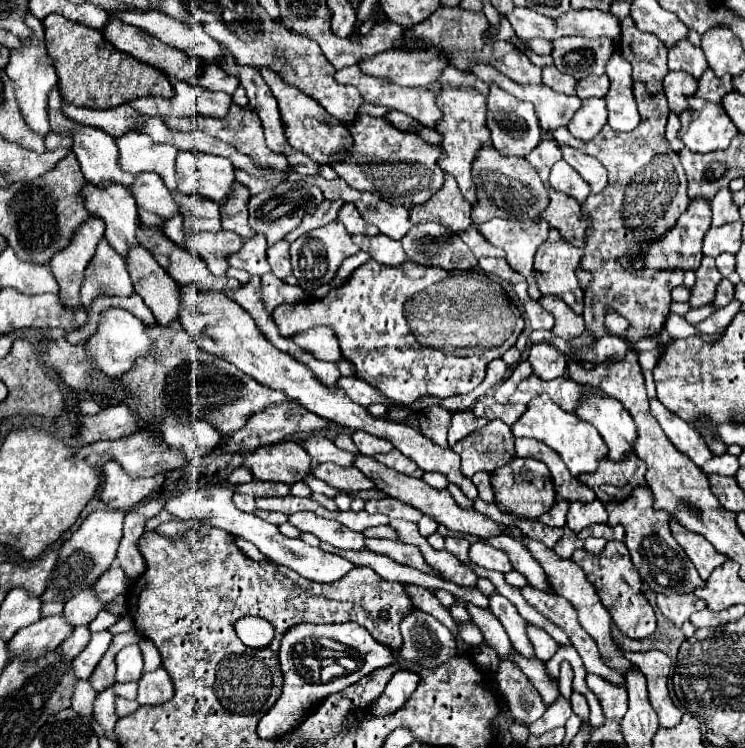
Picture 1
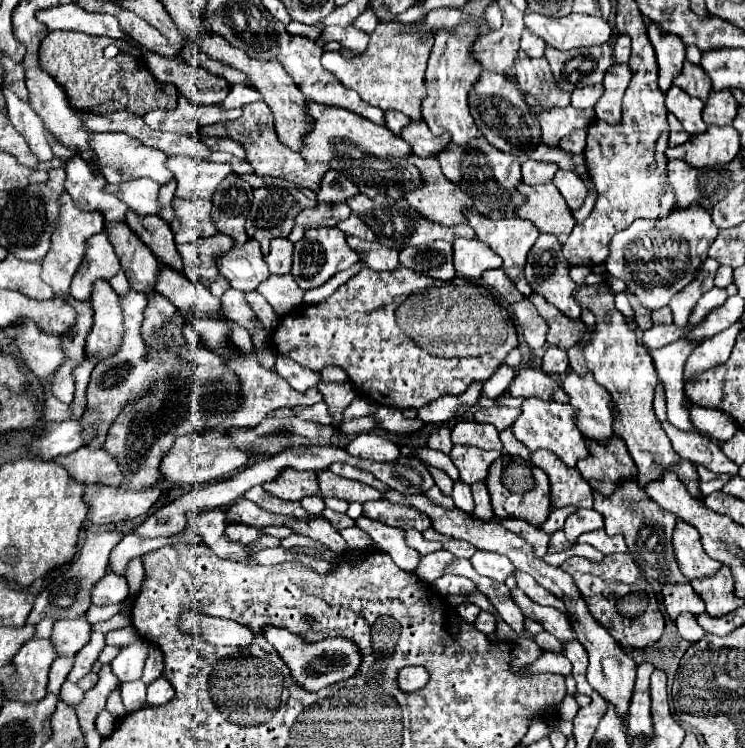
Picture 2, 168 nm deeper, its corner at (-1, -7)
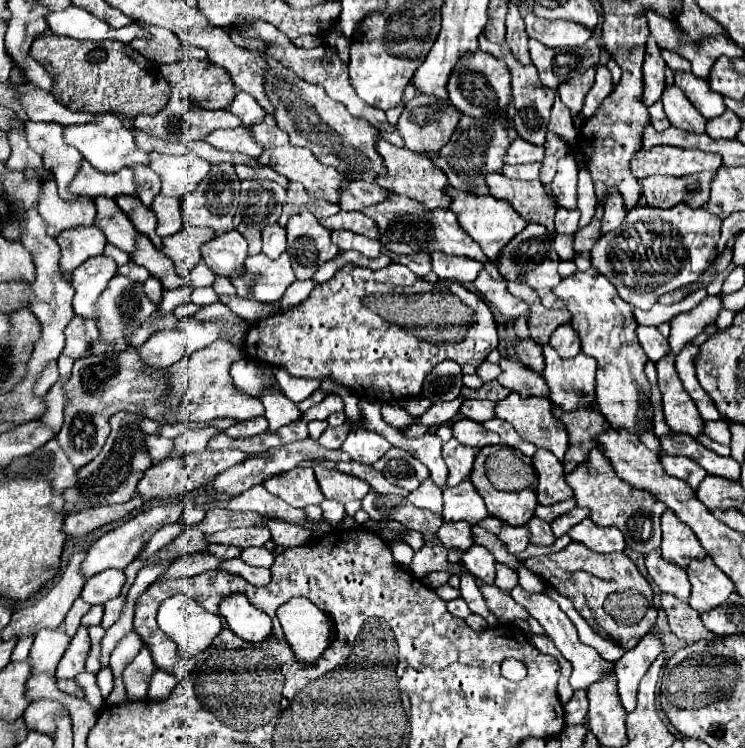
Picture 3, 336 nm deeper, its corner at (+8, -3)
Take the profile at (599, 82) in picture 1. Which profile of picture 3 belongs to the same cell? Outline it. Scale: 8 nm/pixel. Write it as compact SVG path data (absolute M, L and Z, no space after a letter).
M588 69L584 75L580 75L578 79L572 79L572 81L566 81L558 87L558 93L560 93L560 99L562 103L572 111L572 115L578 115L580 109L582 109L582 103L584 103L584 97L588 93L588 89L592 87L592 81L594 81L594 69Z

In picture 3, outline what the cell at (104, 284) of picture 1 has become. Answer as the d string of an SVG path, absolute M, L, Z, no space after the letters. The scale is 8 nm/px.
M94 225L68 229L68 231L60 233L60 237L56 237L56 241L62 249L60 271L64 273L64 277L68 281L72 279L72 271L76 267L80 267L90 257L102 255L102 251L106 247L104 233L100 229L96 229Z

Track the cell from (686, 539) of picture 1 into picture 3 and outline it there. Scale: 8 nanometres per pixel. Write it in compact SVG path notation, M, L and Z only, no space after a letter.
M672 511L662 515L662 557L684 569L690 565L690 561L706 557L706 551L700 547L694 531Z

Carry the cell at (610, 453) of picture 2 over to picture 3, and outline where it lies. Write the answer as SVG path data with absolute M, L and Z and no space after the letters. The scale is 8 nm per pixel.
M552 407L552 413L566 425L568 437L570 437L570 449L564 455L564 471L572 473L578 465L588 461L590 449L602 449L602 445L596 441L600 433L606 433L610 429L608 421L596 413L594 407L590 409L574 409L564 413L560 407Z

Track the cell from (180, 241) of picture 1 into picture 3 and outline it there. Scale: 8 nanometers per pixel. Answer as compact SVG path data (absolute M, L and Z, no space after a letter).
M136 165L132 167L134 169L134 175L136 175L136 187L138 187L138 199L150 207L154 197L160 193L160 177L150 169L150 167L144 167L144 165Z

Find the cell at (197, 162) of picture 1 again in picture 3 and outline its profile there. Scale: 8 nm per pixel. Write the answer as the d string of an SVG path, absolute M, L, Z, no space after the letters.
M150 153L150 167L162 179L162 195L166 197L184 197L196 189L196 185L208 175L212 165L192 153L186 155L162 155Z

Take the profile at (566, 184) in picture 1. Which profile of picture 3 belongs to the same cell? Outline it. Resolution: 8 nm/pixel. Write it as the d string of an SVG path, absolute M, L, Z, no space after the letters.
M568 155L558 161L558 173L552 179L552 191L560 207L576 209L576 201L578 201L576 181L578 181L578 165L574 157Z

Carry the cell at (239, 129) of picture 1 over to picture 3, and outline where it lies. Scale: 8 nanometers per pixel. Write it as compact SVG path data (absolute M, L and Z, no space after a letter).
M266 115L264 121L260 125L254 125L252 129L248 129L254 137L256 143L262 145L264 153L258 157L258 163L260 165L266 165L274 171L278 171L280 175L288 177L290 181L298 181L304 185L306 193L316 197L316 199L326 199L330 203L338 203L338 189L340 189L340 183L346 181L346 175L344 173L338 173L334 167L328 167L328 165L322 165L308 149L302 149L302 147L292 147L290 141L288 141L288 135L278 129L276 121L272 115Z

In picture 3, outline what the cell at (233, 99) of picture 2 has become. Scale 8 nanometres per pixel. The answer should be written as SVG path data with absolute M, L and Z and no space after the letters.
M240 91L236 93L236 101L232 101L230 111L236 113L246 127L262 121L266 115L266 111L258 105L258 101L254 97L248 97L248 93L240 93Z

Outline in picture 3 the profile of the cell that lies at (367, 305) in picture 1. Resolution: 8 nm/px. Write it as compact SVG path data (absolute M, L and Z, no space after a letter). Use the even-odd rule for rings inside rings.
M390 263L388 267L378 271L344 265L330 281L316 285L316 291L312 291L312 295L298 307L282 311L280 315L274 313L254 323L246 333L244 353L250 359L266 361L270 365L282 365L294 377L330 377L348 387L360 399L388 403L418 397L422 393L426 375L438 363L450 359L458 365L470 363L478 367L482 361L486 361L488 353L496 345L496 321L490 307L476 293L454 281L442 281L442 285L438 285L436 281L432 283L420 279L410 269L404 269L404 265ZM428 289L444 289L456 293L460 301L464 301L464 305L474 309L472 323L462 341L432 345L408 333L404 327L382 319L374 309L368 309L368 297L372 297L372 293L408 295L426 293Z

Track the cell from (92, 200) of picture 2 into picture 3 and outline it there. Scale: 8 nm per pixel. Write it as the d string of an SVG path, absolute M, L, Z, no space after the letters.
M26 123L26 137L34 151L42 153L44 167L52 171L54 181L58 183L58 193L66 201L74 201L78 195L68 191L68 185L82 167L82 153L68 147L64 141L64 127L54 123Z

